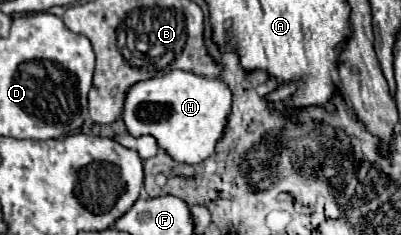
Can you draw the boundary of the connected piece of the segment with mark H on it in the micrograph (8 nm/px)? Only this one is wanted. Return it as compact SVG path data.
M170 71L162 77L138 81L128 89L122 121L130 135L152 135L158 147L174 161L196 165L214 153L214 147L226 129L230 103L230 89L220 79L198 77L188 71Z

